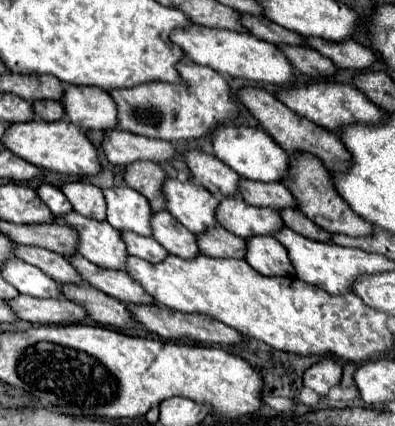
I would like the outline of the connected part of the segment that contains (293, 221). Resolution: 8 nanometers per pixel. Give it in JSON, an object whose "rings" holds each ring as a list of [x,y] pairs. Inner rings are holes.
{"rings":[[[288,208],[288,210],[278,210],[280,212],[280,218],[284,218],[284,224],[292,230],[296,230],[298,234],[304,234],[312,240],[318,240],[318,242],[332,242],[332,236],[316,226],[312,220],[308,220],[298,208]]]}

